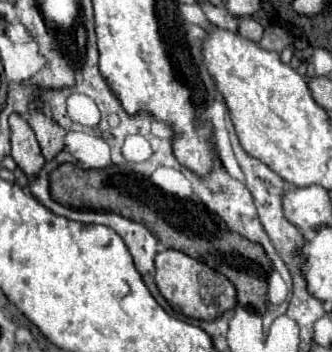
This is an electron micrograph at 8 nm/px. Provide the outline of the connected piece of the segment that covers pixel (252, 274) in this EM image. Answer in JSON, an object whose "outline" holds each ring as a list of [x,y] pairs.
{"outline":[[[61,164],[51,174],[51,196],[65,206],[117,212],[133,222],[145,224],[145,228],[149,228],[167,248],[185,252],[187,256],[205,264],[207,260],[213,262],[217,270],[225,274],[237,288],[237,300],[243,308],[257,314],[267,312],[267,280],[273,270],[269,256],[265,256],[261,244],[253,244],[243,236],[229,232],[229,228],[225,228],[225,222],[215,212],[209,212],[205,204],[165,194],[147,178],[117,170],[117,166],[109,166],[107,170],[85,170],[77,164]]]}

